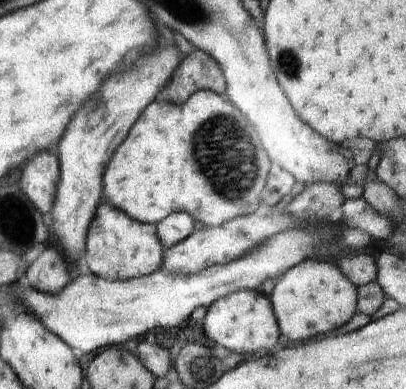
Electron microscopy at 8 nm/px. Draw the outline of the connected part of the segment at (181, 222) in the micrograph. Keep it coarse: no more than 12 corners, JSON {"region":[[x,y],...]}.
{"region":[[169,214],[156,225],[167,249],[195,231],[192,216]]}

